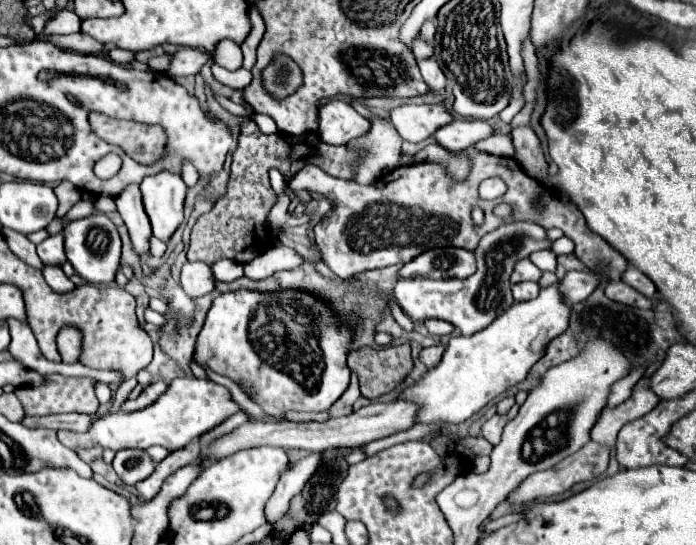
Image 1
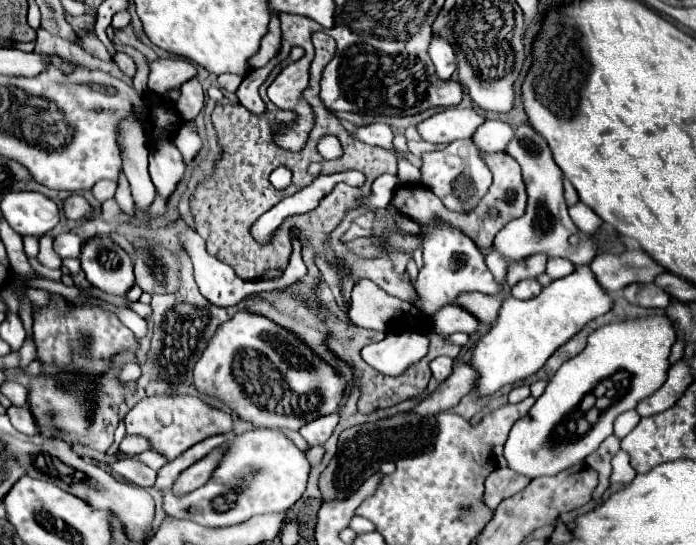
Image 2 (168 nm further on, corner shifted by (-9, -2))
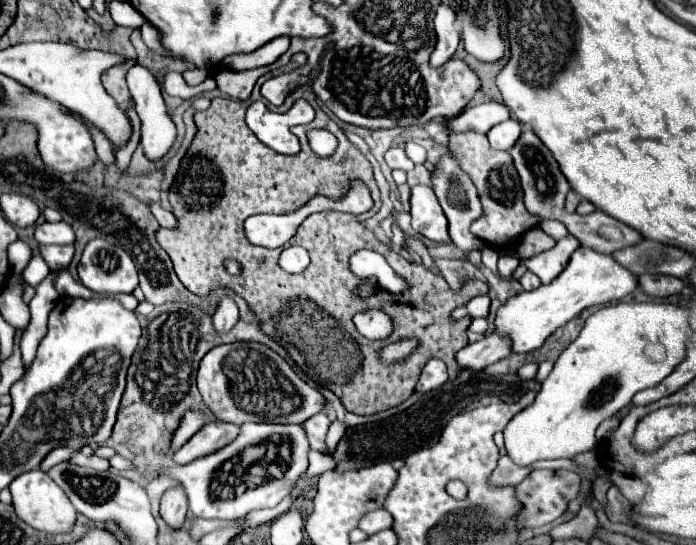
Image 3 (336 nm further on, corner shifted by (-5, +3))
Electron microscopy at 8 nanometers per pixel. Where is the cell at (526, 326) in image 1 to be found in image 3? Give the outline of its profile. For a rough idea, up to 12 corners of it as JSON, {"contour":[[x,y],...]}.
{"contour":[[579,247],[557,279],[499,307],[513,355],[539,349],[583,309],[619,301],[637,277]]}

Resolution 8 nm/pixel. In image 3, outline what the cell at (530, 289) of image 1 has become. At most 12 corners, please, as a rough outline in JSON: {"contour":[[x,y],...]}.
{"contour":[[527,271],[519,283],[523,291],[533,291],[541,285],[539,277]]}

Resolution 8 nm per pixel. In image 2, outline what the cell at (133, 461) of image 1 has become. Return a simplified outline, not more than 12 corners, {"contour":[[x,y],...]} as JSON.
{"contour":[[83,458],[93,466],[109,466],[125,480],[149,488],[157,472],[135,458],[107,464]]}

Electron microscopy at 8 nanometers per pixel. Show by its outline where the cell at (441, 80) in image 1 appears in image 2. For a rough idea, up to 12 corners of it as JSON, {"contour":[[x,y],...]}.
{"contour":[[441,34],[429,46],[435,74],[453,78],[457,70],[453,46]]}

